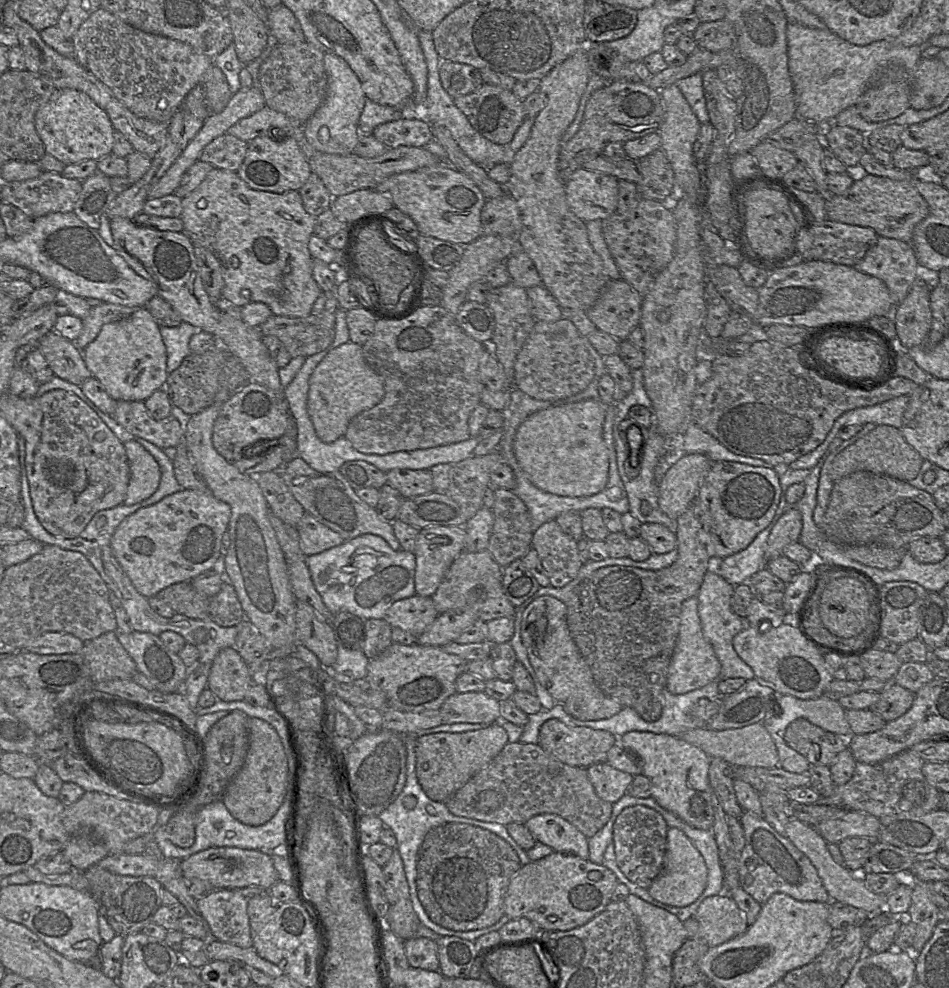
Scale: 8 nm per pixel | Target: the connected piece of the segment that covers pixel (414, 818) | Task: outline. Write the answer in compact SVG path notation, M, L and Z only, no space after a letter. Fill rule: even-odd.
M415 735L404 736L404 745L407 749L405 785L401 793L397 796L397 798L385 810L383 810L378 815L378 817L382 820L384 827L390 828L395 834L395 837L397 840L396 849L398 850L403 861L404 871L409 885L410 899L412 902L413 909L417 914L420 922L440 936L457 936L462 939L474 942L477 938L479 938L482 935L485 935L492 931L498 931L503 925L511 921L511 918L509 916L504 915L496 924L489 926L487 928L473 930L473 931L451 930L451 929L444 928L436 924L435 922L433 922L428 916L427 912L425 911L424 907L422 906L418 898L417 885L416 885L417 853L426 834L432 828L446 823L461 823L461 824L473 825L473 826L488 830L498 835L499 837L503 838L505 841L507 841L511 845L511 847L516 851L522 865L526 865L530 863L531 860L529 859L526 851L523 848L521 848L516 843L516 841L511 837L505 825L456 816L449 811L449 809L446 806L446 803L431 800L423 791L421 785L418 782L417 775L416 775L416 754L415 754L416 737ZM406 796L415 796L417 798L417 805L414 809L407 809L403 805L403 800Z

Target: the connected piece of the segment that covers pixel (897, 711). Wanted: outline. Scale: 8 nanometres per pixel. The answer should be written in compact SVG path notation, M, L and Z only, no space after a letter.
M891 682L880 693L879 700L869 709L889 722L906 713L912 706L914 699L914 692Z

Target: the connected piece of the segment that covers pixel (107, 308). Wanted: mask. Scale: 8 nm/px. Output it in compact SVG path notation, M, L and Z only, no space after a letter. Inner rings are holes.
M100 303L91 307L83 320L83 329L78 338L73 341L80 350L83 350L99 334L104 324L115 322L129 317L138 308L112 303Z

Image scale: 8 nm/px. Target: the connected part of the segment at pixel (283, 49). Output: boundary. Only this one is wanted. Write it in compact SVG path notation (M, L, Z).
M273 43L269 56L259 69L260 89L265 104L299 122L305 123L323 103L328 79L324 67L325 53L312 43Z

